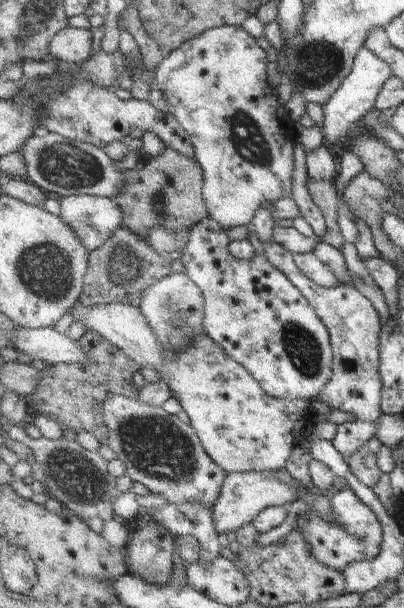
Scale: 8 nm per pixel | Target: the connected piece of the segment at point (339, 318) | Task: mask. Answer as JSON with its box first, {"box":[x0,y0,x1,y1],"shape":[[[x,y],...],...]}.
{"box":[261,241,384,422],"shape":[[[275,241],[265,242],[261,246],[261,252],[271,260],[275,268],[284,272],[293,281],[293,284],[300,288],[309,304],[312,304],[329,329],[334,354],[333,376],[328,386],[315,400],[327,404],[331,410],[351,412],[356,419],[365,420],[365,422],[375,422],[379,420],[379,416],[384,417],[381,408],[383,383],[380,373],[381,352],[379,352],[381,320],[371,300],[367,300],[357,288],[350,285],[339,284],[335,288],[319,286],[305,276],[295,264],[294,254]]]}

